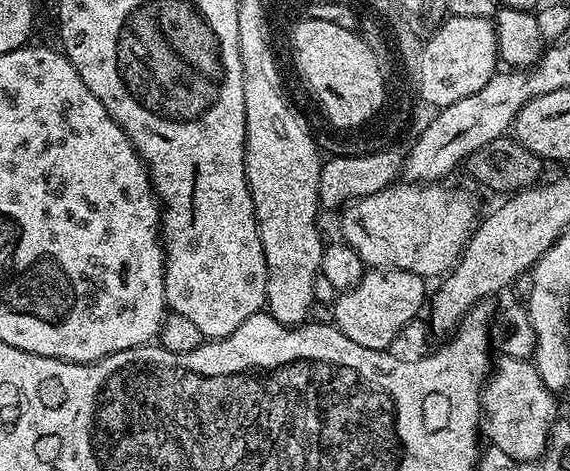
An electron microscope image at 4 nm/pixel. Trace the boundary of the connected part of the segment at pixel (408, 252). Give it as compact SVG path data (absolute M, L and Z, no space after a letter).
M392 184L374 195L349 202L339 214L344 245L350 246L366 267L406 270L426 280L440 279L456 266L479 221L472 196L445 185L449 184Z

